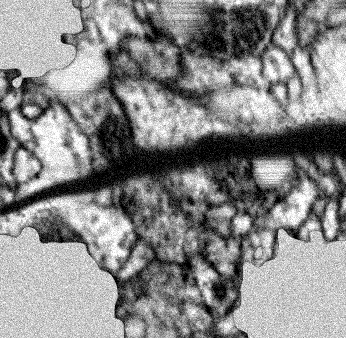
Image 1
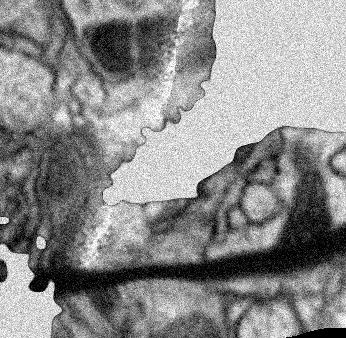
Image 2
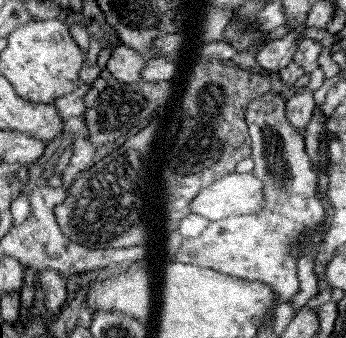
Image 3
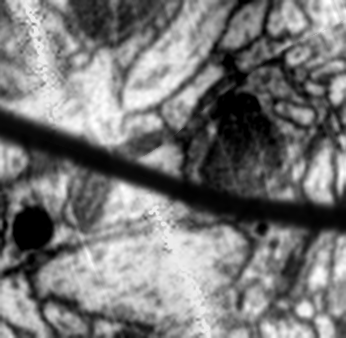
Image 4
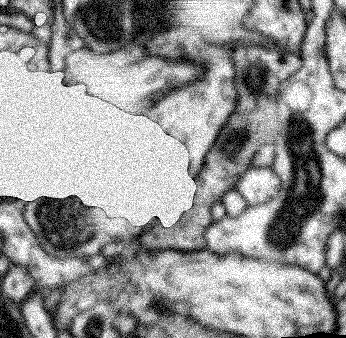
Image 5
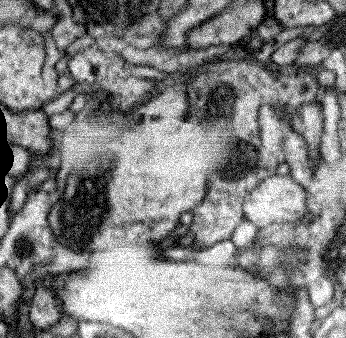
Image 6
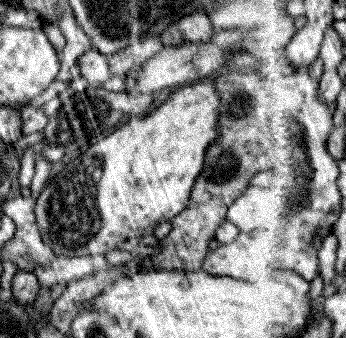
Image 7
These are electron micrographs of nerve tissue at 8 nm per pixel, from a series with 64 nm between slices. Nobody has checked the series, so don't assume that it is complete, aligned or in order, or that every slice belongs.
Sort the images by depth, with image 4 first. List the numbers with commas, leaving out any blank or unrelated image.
4, 6, 3, 7, 5, 2, 1

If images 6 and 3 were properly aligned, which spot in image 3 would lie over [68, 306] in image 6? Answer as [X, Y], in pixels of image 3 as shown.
[79, 304]

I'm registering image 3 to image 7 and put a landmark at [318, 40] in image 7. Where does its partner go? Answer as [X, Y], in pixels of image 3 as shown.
[293, 50]

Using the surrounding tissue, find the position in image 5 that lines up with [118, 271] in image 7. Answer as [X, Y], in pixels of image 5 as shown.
[111, 275]

